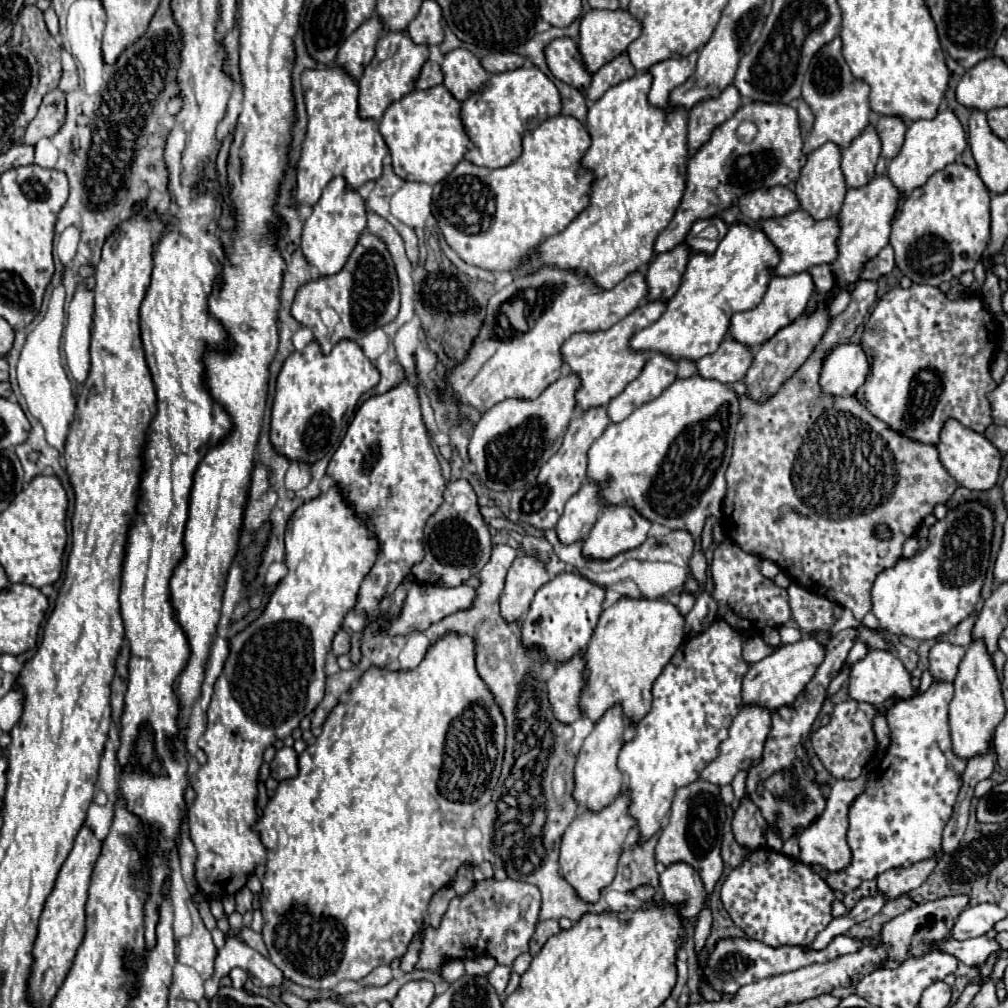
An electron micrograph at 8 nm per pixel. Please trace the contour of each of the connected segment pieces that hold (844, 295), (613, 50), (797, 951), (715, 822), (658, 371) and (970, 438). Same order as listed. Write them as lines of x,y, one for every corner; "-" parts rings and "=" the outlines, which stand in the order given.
841,290
841,292
835,296
835,300
831,302
831,306
829,306
829,318
831,318
831,320
837,318
837,316
847,308
847,304
849,304
849,292
=
589,10
581,20
581,32
579,32
579,52
581,52
587,72
595,74
595,70
599,70
607,62
623,54
627,46
631,44
631,38
629,38
631,30
633,30
633,40
635,40
641,34
641,26
639,26
639,20
631,16
627,10
617,10
617,12
=
837,936
831,940
831,944
821,950
807,950
803,946
783,946
783,948
771,948
767,944
761,944
757,940
749,940
749,938
727,938
727,940
719,940
719,944
715,946
715,950
709,956
709,962
703,968
703,978
717,990
717,992
727,992
727,994
735,994
743,984
749,982
757,982
775,974
783,974
789,970
797,970
801,966
813,964
813,962
829,962
841,954
849,954
849,952
857,952
863,946
861,940
853,940
849,936
=
695,780
693,784
685,786
683,790
677,790
671,814
667,820
667,826
661,830
657,848
655,848
655,860
663,864
665,868
675,862
687,862
693,866
703,884
707,894
707,906
699,914
697,926
695,926
695,952
701,954
707,936
711,934
713,922
710,906
711,892
717,880
723,874
723,860
721,860
721,840
723,840
723,824
725,824
725,806
719,796
719,786
703,780
=
649,354
643,372
619,396
607,404
609,420
623,422
635,408
655,400
667,386
675,382
677,362
663,354
=
949,420
943,426
937,450
939,450
941,464
957,480
957,484
961,484
961,486
965,486
965,488
969,488
973,492
987,492
997,484
1003,454
983,434
967,430
957,420

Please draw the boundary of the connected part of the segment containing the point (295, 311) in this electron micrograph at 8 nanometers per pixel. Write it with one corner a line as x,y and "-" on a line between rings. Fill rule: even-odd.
367,232
361,234
343,270
333,276
319,278
319,280
305,284
297,292
293,308
291,308
291,316
301,326
313,332
313,338
319,342
323,354
329,354
331,348
341,340
357,342
367,332
393,322
397,312
399,312
399,286
397,286
397,274
393,268
393,260
385,244
377,236
367,234
-
325,308
333,308
341,318
341,322
337,324
331,336
319,318
319,312

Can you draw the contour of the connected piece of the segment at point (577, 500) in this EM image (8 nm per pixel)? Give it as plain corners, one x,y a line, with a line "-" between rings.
587,482
575,496
569,498
565,510
555,526
561,544
573,544
577,540
587,538
589,530
597,520
597,512
603,506
599,498
599,490
593,482

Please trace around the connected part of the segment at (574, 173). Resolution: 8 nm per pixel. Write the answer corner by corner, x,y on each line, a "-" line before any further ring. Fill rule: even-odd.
553,116
541,122
535,130
523,132
521,156
505,166
487,170
469,160
461,160
457,168
439,184
433,186
433,216
445,242
471,266
493,272
507,272
521,264
521,260
545,238
559,234
569,222
589,206
589,192
593,176
581,168
581,156
589,148
591,138
585,126
573,116

